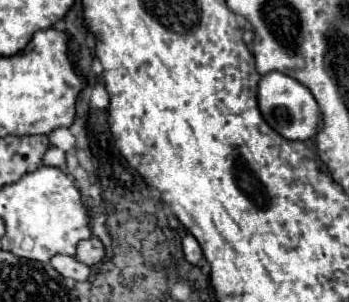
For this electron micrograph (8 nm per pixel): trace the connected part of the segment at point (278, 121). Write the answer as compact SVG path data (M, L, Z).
M273 71L263 75L259 83L259 109L263 113L263 119L283 137L295 139L295 141L307 141L317 133L319 123L319 107L313 97L313 93L293 77L287 77L285 73Z

